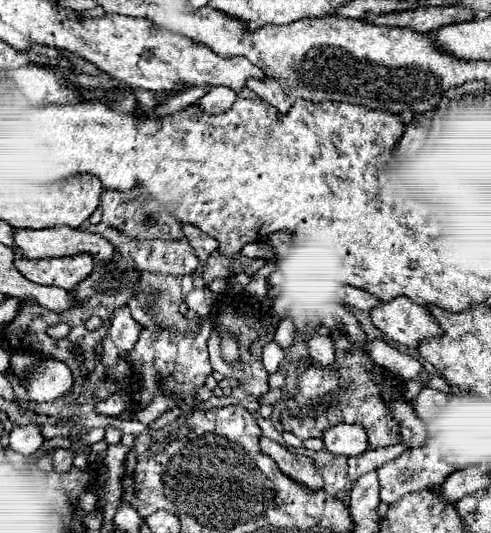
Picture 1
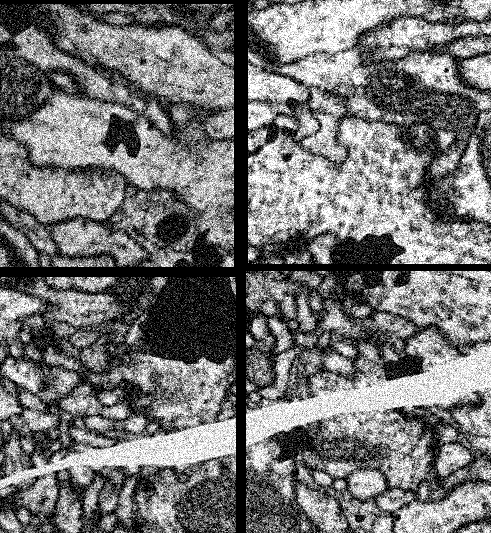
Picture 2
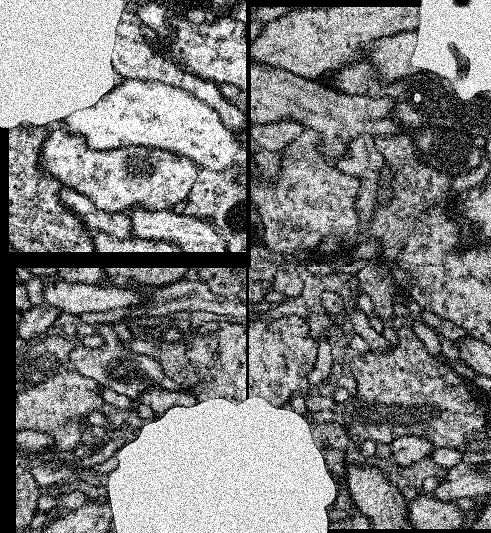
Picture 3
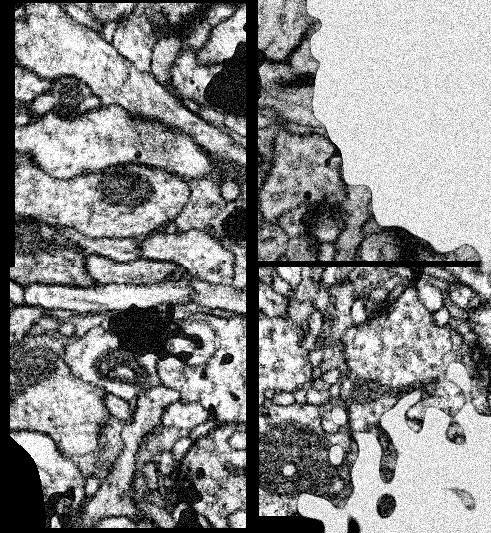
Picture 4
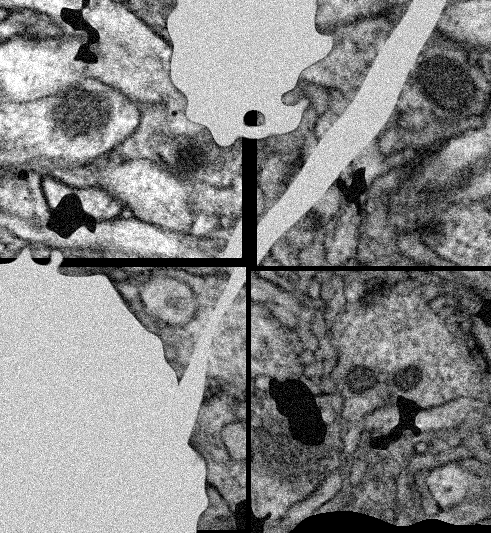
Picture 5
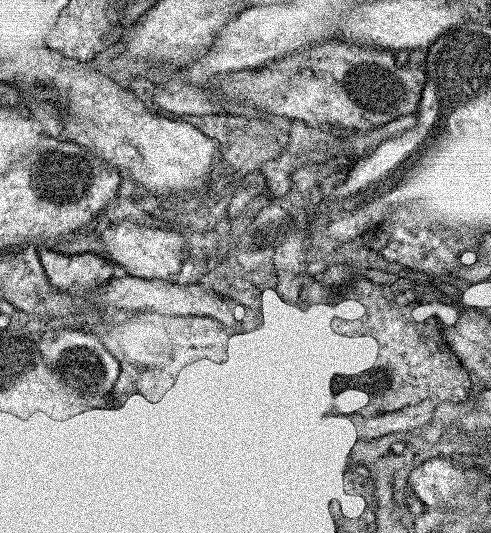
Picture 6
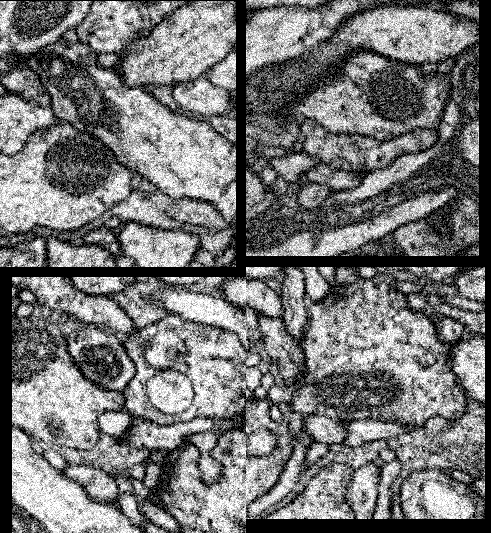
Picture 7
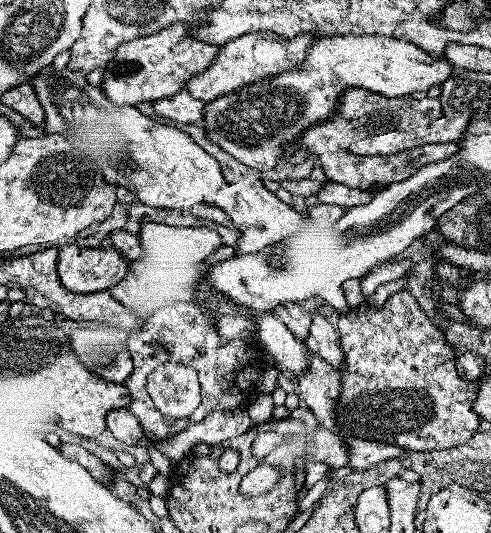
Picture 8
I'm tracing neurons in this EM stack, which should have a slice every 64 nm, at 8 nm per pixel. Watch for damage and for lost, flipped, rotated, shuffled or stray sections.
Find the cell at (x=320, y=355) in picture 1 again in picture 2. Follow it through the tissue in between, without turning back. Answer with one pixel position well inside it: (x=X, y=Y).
(x=337, y=364)

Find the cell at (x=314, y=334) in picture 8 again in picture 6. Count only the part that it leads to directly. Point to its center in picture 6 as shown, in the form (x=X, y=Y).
(x=286, y=263)

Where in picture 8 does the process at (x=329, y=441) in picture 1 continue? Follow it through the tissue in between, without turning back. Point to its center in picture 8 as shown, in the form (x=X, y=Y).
(x=327, y=448)

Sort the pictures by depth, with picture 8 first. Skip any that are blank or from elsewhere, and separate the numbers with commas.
8, 7, 6, 5, 4, 3, 2, 1

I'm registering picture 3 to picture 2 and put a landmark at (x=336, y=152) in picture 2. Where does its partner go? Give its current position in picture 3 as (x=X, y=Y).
(x=368, y=168)

